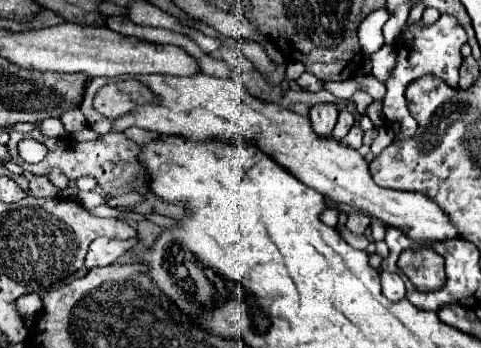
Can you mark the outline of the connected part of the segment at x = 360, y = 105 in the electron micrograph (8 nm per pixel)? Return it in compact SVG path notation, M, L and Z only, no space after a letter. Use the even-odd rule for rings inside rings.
M358 89L356 93L354 93L354 97L352 97L352 101L356 103L356 109L358 109L358 113L360 115L366 115L366 107L374 101L366 91L362 91L362 89Z

